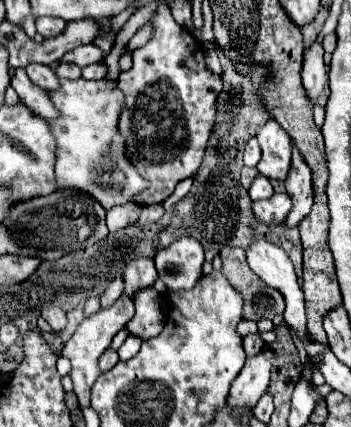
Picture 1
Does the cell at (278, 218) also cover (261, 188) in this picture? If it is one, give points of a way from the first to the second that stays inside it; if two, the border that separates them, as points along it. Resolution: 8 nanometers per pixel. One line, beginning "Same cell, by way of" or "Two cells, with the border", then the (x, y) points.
Two cells, with the border (253, 201), (271, 198), (275, 193)

